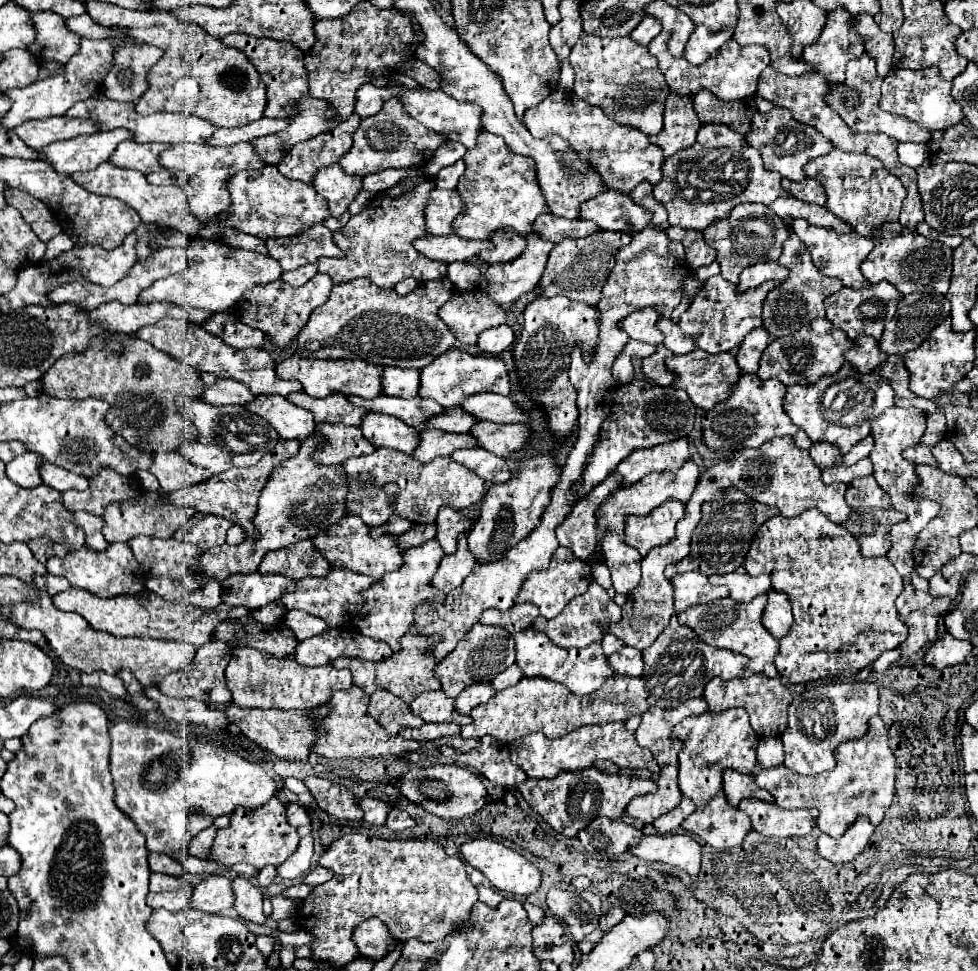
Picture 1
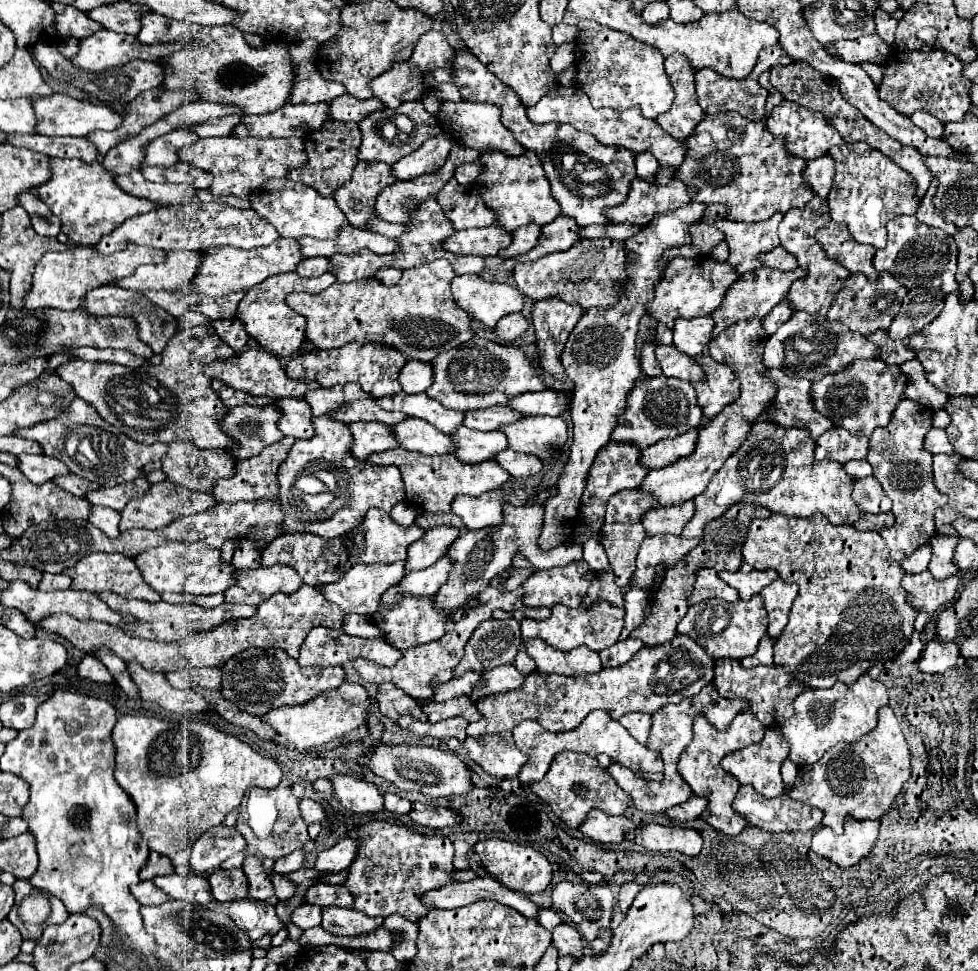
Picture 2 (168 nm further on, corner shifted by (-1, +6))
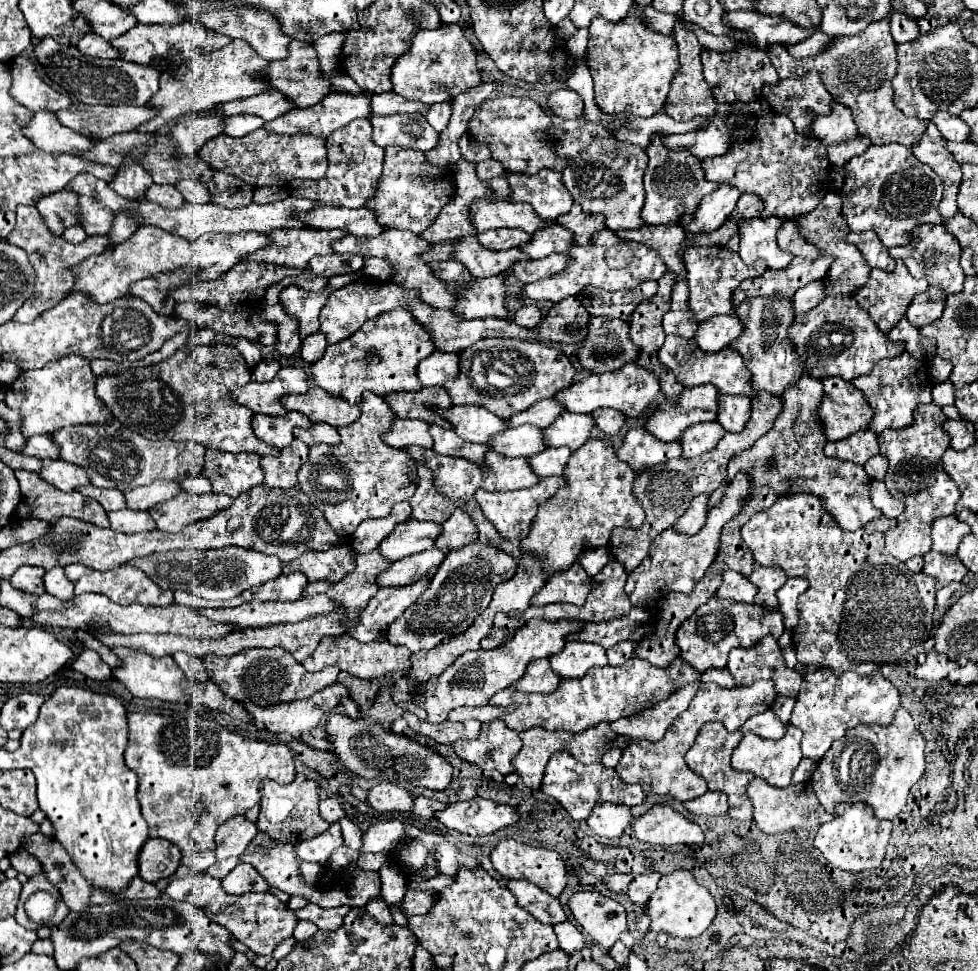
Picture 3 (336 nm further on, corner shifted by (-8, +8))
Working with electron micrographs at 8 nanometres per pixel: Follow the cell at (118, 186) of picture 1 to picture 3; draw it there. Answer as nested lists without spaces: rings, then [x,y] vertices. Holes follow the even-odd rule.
[[[152,184],[146,190],[146,198],[162,204],[164,208],[180,208],[186,200],[172,184]]]

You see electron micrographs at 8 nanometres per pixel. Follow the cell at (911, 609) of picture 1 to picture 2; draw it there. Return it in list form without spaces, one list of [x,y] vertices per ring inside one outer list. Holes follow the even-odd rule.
[[[925,570],[919,574],[907,574],[901,584],[909,592],[907,600],[913,604],[913,608],[925,612],[931,618],[935,612],[947,608],[955,600],[957,582],[957,574],[945,580],[935,580],[931,572]]]

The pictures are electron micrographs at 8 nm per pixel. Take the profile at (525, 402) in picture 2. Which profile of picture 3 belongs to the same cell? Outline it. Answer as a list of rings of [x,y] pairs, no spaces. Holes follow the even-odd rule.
[[[624,364],[618,372],[612,374],[590,374],[580,382],[570,384],[566,390],[562,390],[562,394],[554,394],[554,398],[558,398],[558,402],[562,402],[562,408],[566,412],[582,412],[588,414],[596,408],[608,406],[608,408],[616,408],[620,412],[624,412],[626,416],[638,416],[644,414],[652,408],[656,396],[660,390],[660,380],[658,376],[650,374],[648,370],[644,370],[638,364]]]

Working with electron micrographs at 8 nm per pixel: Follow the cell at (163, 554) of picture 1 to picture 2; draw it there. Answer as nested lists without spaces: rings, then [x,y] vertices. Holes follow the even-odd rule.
[[[171,544],[147,550],[135,558],[135,564],[145,582],[157,592],[191,592],[191,594],[217,594],[237,582],[237,568],[221,560],[221,550],[207,548],[205,544]]]

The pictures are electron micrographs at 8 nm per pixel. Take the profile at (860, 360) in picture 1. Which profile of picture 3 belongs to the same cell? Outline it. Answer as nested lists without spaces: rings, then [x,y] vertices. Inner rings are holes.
[[[902,318],[888,334],[886,334],[892,342],[918,342],[920,340],[920,334],[914,326],[910,326],[910,322],[906,318]]]

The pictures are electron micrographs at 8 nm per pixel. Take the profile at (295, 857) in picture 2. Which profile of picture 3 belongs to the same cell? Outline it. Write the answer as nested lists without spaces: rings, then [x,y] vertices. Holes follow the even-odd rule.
[[[330,824],[330,828],[326,832],[322,832],[322,834],[318,834],[316,838],[298,842],[296,856],[298,856],[298,860],[324,864],[328,860],[328,856],[332,854],[332,850],[340,848],[342,844],[344,844],[344,840],[342,840],[340,826],[338,824]]]

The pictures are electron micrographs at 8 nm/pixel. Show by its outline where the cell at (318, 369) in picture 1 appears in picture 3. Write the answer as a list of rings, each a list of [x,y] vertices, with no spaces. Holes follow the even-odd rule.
[[[396,308],[376,320],[364,322],[362,330],[346,338],[346,342],[330,344],[326,354],[310,366],[310,378],[314,386],[330,390],[330,394],[342,396],[350,404],[358,404],[364,390],[380,396],[388,392],[418,392],[422,384],[418,382],[416,366],[432,352],[434,344],[428,332],[406,310]]]

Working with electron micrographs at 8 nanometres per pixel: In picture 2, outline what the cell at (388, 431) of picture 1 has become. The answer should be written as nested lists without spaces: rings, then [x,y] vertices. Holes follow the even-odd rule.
[[[407,418],[393,426],[393,432],[399,444],[407,450],[415,450],[419,454],[441,456],[441,454],[455,454],[457,446],[453,444],[451,436],[443,434],[429,422],[421,418]]]

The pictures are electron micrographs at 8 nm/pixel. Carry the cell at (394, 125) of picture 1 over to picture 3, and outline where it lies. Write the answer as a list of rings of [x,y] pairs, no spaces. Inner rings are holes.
[[[392,114],[370,118],[374,134],[372,140],[380,148],[402,146],[410,150],[428,152],[438,142],[438,132],[422,118],[422,114]]]

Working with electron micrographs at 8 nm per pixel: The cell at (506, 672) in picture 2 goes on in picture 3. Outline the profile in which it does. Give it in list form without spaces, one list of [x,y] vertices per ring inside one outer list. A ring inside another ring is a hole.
[[[546,658],[530,662],[526,668],[526,674],[516,682],[516,690],[520,692],[540,692],[540,694],[550,694],[558,688],[560,676],[552,672],[550,664]]]

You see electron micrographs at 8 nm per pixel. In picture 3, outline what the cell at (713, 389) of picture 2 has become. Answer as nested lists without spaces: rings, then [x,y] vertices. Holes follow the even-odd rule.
[[[718,396],[718,422],[728,432],[740,432],[750,418],[750,398],[740,396]]]

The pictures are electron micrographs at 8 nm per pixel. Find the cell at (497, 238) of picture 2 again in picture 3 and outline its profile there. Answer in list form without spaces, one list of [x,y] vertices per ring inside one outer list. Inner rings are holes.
[[[500,228],[500,230],[488,230],[482,234],[476,234],[478,242],[486,246],[488,250],[510,250],[530,240],[530,234],[524,230],[512,230],[512,228]]]

